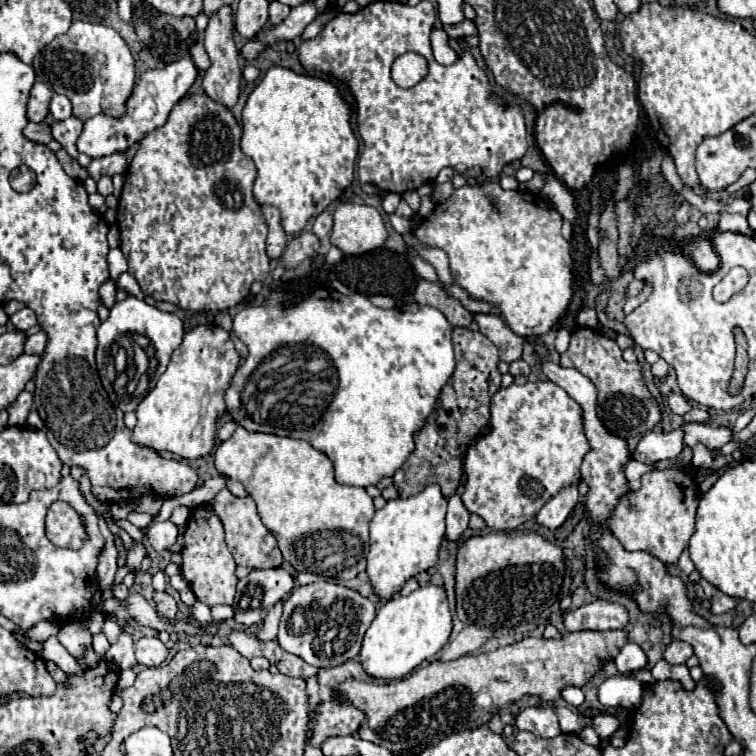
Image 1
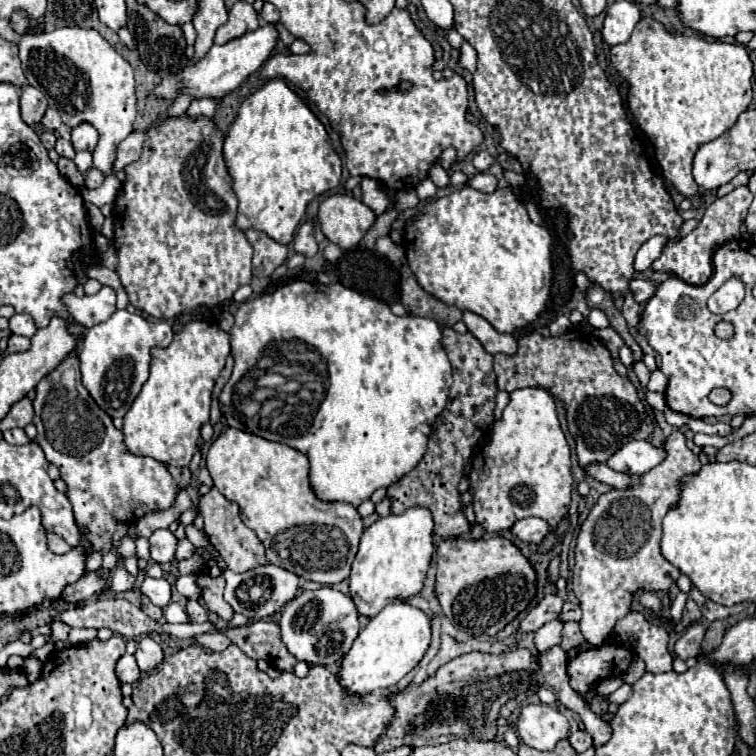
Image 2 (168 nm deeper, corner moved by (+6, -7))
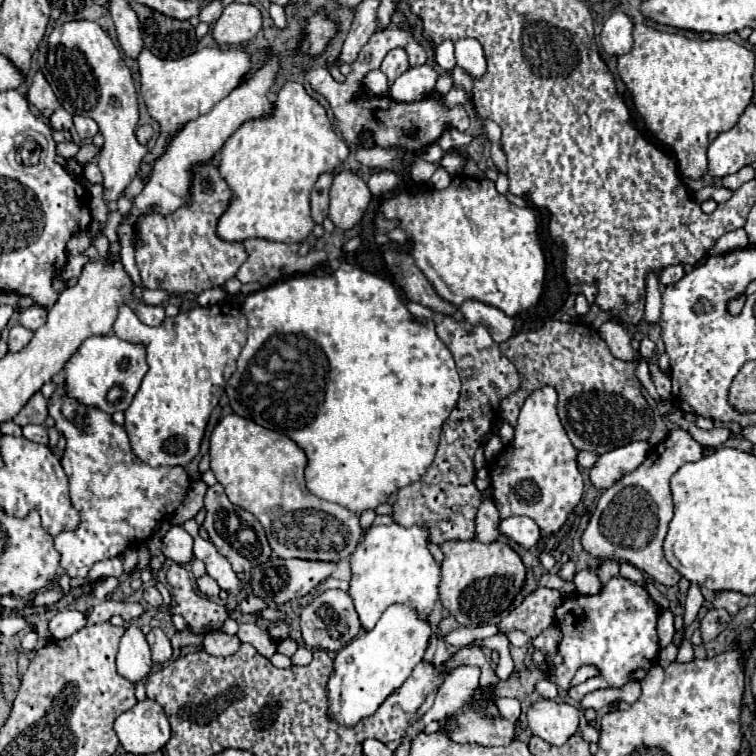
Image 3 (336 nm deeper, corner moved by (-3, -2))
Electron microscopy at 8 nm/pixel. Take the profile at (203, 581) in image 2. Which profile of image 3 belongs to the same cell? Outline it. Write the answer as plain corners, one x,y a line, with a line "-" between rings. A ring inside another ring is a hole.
258,597
256,599
244,599
238,605
240,605
240,613
256,613
256,611
268,607
266,601
264,599
258,599

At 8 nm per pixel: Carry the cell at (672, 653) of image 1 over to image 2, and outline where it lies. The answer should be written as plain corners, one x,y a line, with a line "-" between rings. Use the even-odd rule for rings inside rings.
697,622
697,624
689,626
689,628
683,632
683,636
675,642
673,656
675,656
675,658
681,658
681,660
695,658
695,656
701,652
703,636
705,636
705,626
703,626
703,624

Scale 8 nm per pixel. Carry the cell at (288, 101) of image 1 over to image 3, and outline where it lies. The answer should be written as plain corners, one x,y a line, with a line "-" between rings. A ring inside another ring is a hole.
286,83
274,101
272,117
246,121
222,147
218,171
222,179
232,189
230,205
226,213
216,223
216,235
224,241
246,241
252,237
268,239
268,241
282,241
282,243
300,243
304,241
314,221
310,217
310,191
320,173
336,171
340,163
348,157
350,149
346,141
342,141
326,115
326,109
312,99
300,83

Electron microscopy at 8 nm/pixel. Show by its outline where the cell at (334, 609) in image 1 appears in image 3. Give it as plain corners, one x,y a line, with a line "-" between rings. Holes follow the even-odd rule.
330,589
326,593
318,595
312,603
308,603
302,609
300,627
302,627
304,643
308,647
326,649
326,651
338,651
358,635
360,621
358,621
358,613
354,611
350,595
346,591
340,591
340,589

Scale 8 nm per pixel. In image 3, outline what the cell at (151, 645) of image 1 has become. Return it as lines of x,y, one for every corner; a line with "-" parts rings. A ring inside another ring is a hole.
150,629
150,633
146,637
148,637
148,645
152,649
152,661
166,663
172,657
170,639
166,637
166,633
162,629

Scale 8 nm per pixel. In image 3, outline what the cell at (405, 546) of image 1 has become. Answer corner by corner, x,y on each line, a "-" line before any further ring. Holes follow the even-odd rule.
392,523
388,527
370,527
350,557
352,565
352,581
348,595
354,601
354,609
360,617
362,629
370,631
380,615
394,603
408,605
416,611
418,619
426,621
438,601
438,583
440,583
440,565
430,555
428,547
428,531
414,525
402,527

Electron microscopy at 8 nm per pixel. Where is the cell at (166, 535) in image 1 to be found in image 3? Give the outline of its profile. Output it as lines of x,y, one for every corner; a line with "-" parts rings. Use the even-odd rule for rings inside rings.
170,527
166,537
162,539
162,553
172,559
174,563
188,563
194,553
192,553
192,537
182,529
182,527

